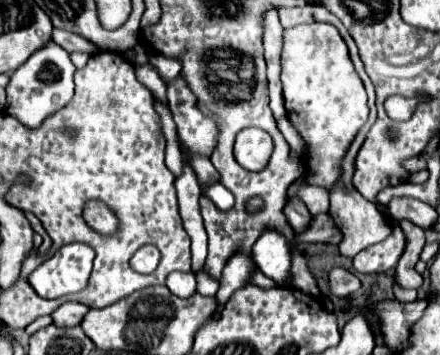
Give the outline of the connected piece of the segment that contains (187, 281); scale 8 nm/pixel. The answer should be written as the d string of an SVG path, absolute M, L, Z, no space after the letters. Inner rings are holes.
M173 272L167 276L167 288L179 298L189 298L195 292L195 274L193 272Z

